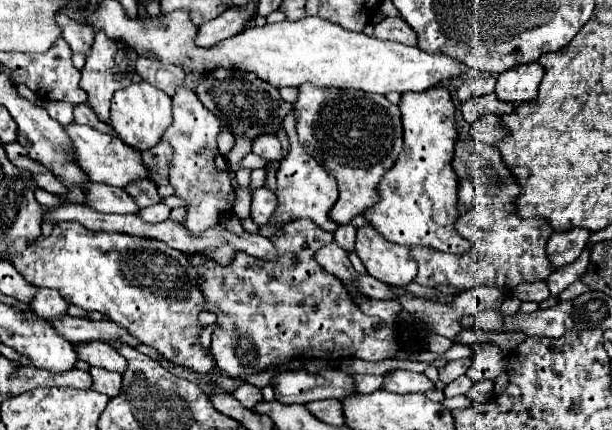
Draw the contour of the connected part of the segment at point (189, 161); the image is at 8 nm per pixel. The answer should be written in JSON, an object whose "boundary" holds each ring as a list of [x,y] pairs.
{"boundary":[[[179,87],[173,97],[173,125],[165,131],[163,139],[169,141],[175,149],[169,183],[175,187],[175,195],[183,197],[189,203],[187,219],[183,225],[195,235],[203,233],[215,223],[221,223],[235,203],[235,187],[231,185],[229,167],[217,149],[219,129],[219,119],[209,113],[209,109],[201,105],[201,101],[197,101],[197,95],[187,87]]]}

